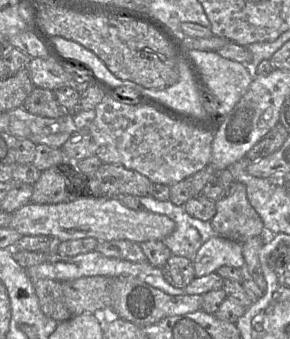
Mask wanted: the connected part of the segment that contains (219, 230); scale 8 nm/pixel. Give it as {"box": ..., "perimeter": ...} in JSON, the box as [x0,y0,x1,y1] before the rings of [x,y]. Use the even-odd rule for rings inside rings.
{"box":[211,182,264,244],"perimeter":[[[235,182],[229,193],[224,198],[216,201],[215,204],[216,214],[211,220],[211,224],[216,234],[241,244],[251,237],[264,235],[262,219],[250,204],[247,189],[243,183]]]}

